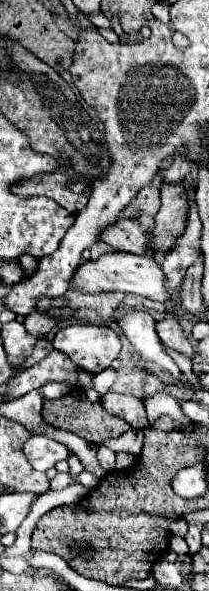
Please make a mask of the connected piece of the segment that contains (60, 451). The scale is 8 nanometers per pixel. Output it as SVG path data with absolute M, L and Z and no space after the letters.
M36 434L24 444L24 454L26 454L30 466L40 472L46 472L56 462L68 458L68 450L64 444L44 438L44 436L36 436Z

